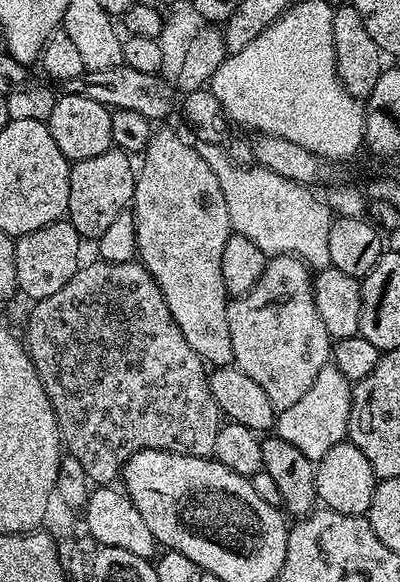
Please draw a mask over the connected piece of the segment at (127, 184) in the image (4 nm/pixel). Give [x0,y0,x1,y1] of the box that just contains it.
[68,149,136,241]

